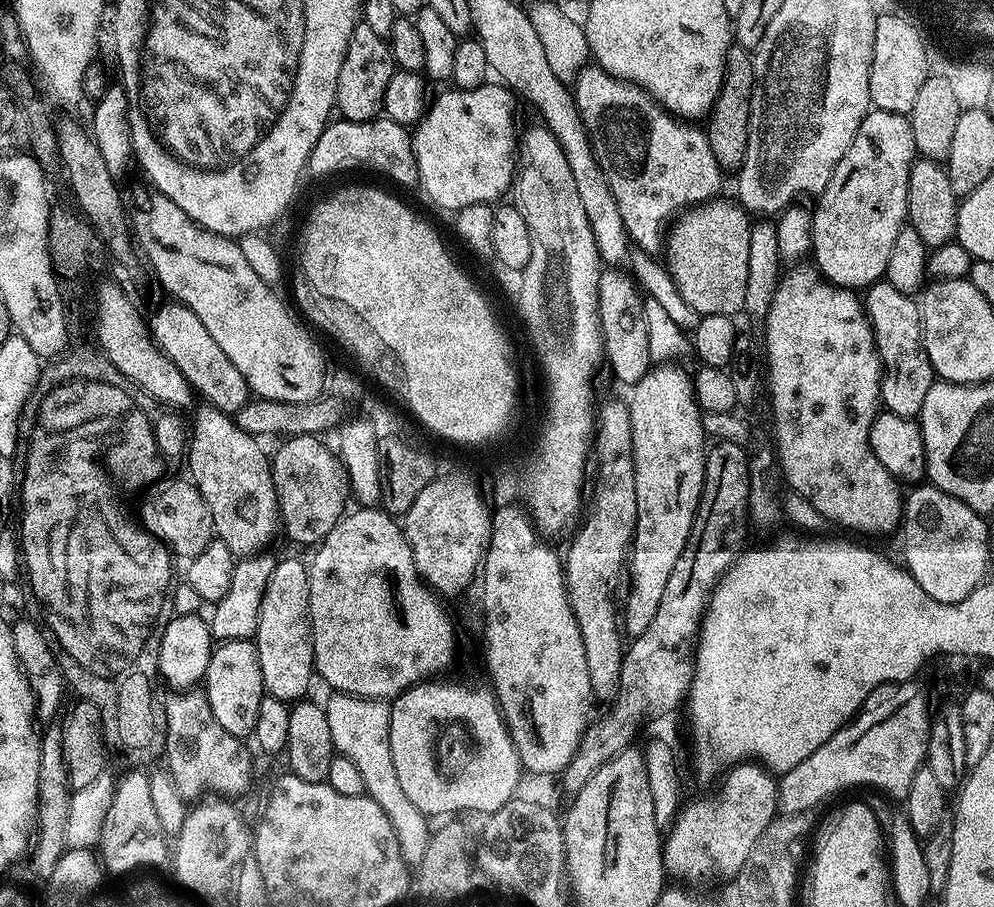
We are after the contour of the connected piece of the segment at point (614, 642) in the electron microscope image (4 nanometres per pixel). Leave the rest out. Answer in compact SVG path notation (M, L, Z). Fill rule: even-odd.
M620 400L620 402L608 402L604 403L599 407L598 410L598 425L597 431L594 436L594 462L598 464L598 470L596 472L596 486L594 488L594 498L592 500L592 510L587 518L581 523L582 528L579 530L578 534L573 538L572 544L568 550L568 554L564 556L565 565L565 588L568 590L568 602L571 606L572 612L575 614L575 620L578 622L580 628L580 633L582 634L583 645L585 647L586 653L586 668L587 673L590 677L591 692L593 694L593 699L597 702L605 702L605 704L610 704L613 702L618 694L618 690L621 688L621 668L622 662L624 661L625 647L624 642L621 642L620 636L622 637L620 626L618 623L618 614L616 616L614 612L614 604L612 602L612 594L616 588L618 582L618 574L621 570L626 558L626 549L631 543L631 538L636 528L637 520L637 495L634 494L634 472L633 472L633 434L630 430L630 416L628 405L625 401Z

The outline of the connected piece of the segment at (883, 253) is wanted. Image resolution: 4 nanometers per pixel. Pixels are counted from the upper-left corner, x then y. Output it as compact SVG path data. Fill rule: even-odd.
M869 111L862 126L858 126L858 134L854 134L854 142L850 142L846 154L838 162L830 182L819 193L817 200L820 201L814 204L810 256L816 259L813 260L815 267L820 269L825 280L843 288L864 290L883 277L890 249L898 239L898 230L906 226L906 186L917 156L914 134L907 116Z

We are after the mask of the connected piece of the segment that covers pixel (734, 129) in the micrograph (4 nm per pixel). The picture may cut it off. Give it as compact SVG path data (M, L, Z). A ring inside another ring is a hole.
M733 46L726 54L726 70L722 78L722 86L711 112L706 117L706 135L710 142L710 150L718 162L718 166L729 174L735 173L742 166L742 158L746 158L746 138L750 126L750 98L754 90L754 66L752 52L749 49Z

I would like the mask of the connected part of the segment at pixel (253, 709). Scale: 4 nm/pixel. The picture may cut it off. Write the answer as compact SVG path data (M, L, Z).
M226 640L217 643L213 647L202 687L208 695L210 710L214 710L214 718L218 718L222 730L241 738L251 737L254 722L258 722L258 706L262 706L262 698L266 695L255 643L252 640Z

